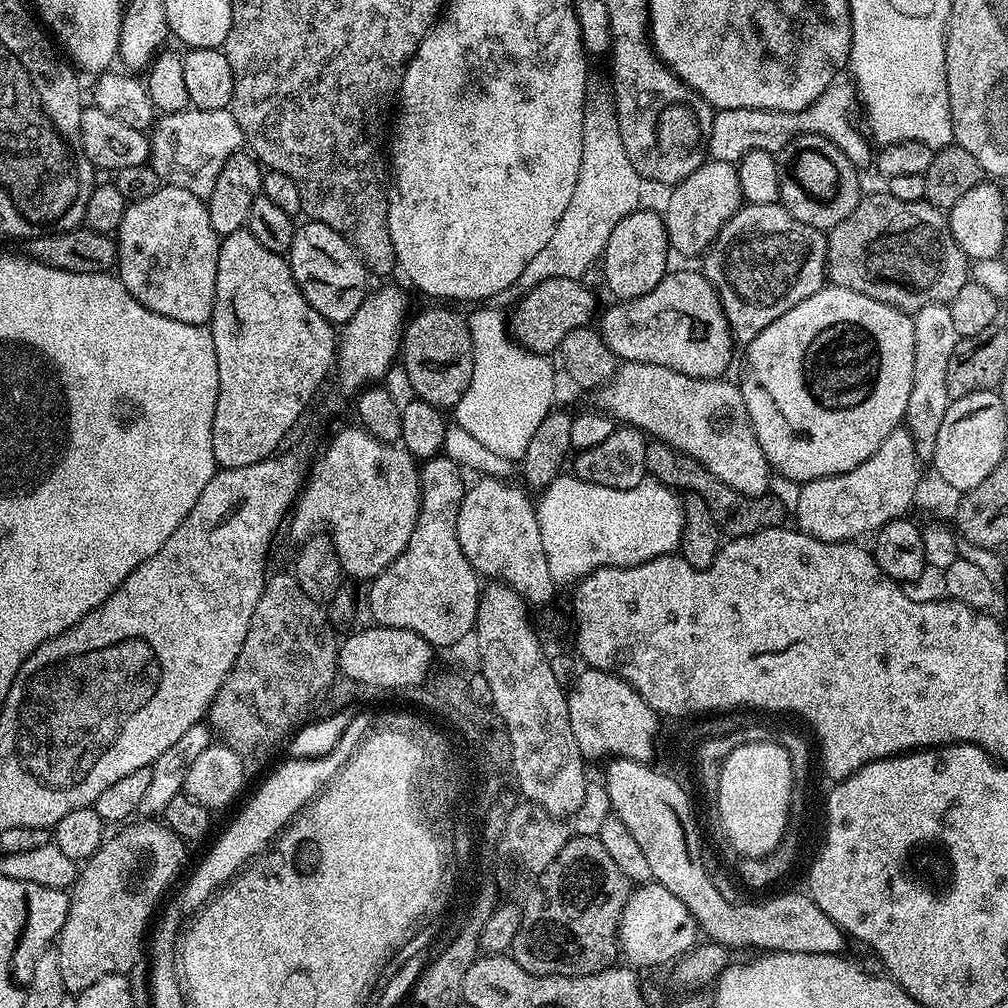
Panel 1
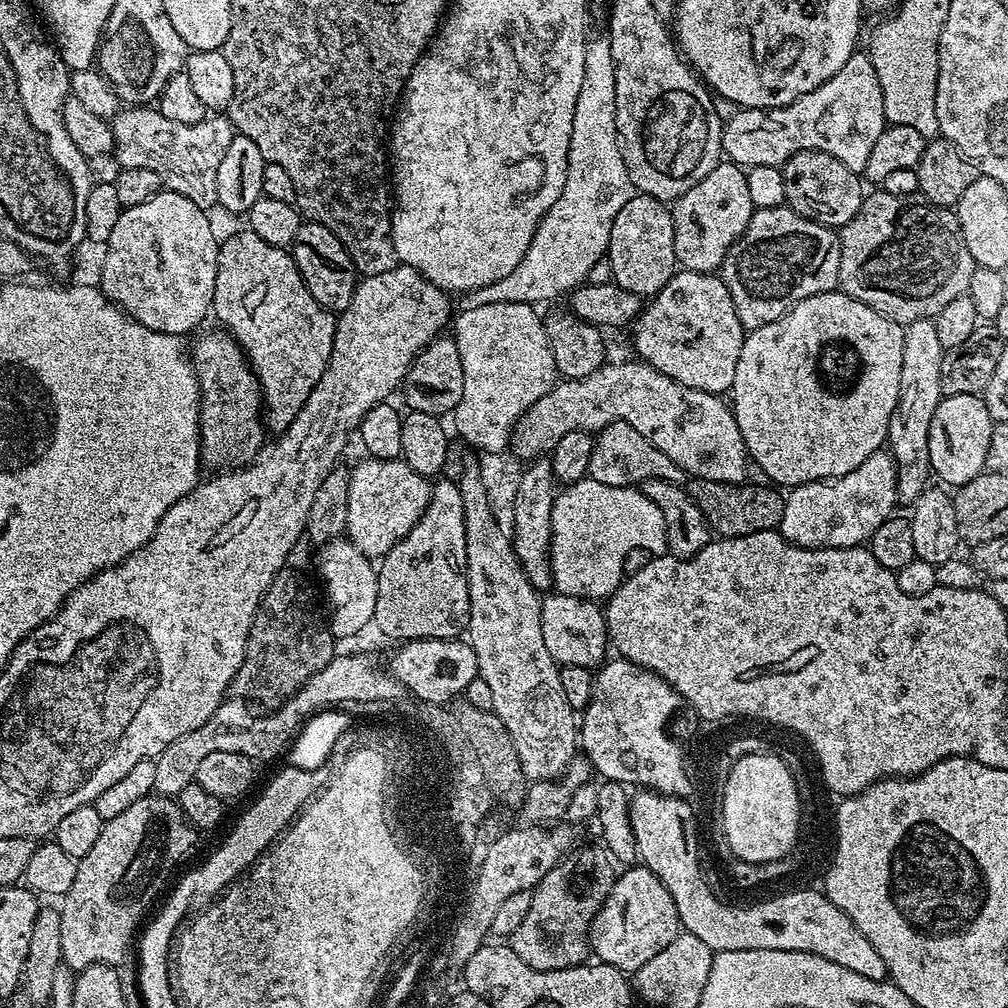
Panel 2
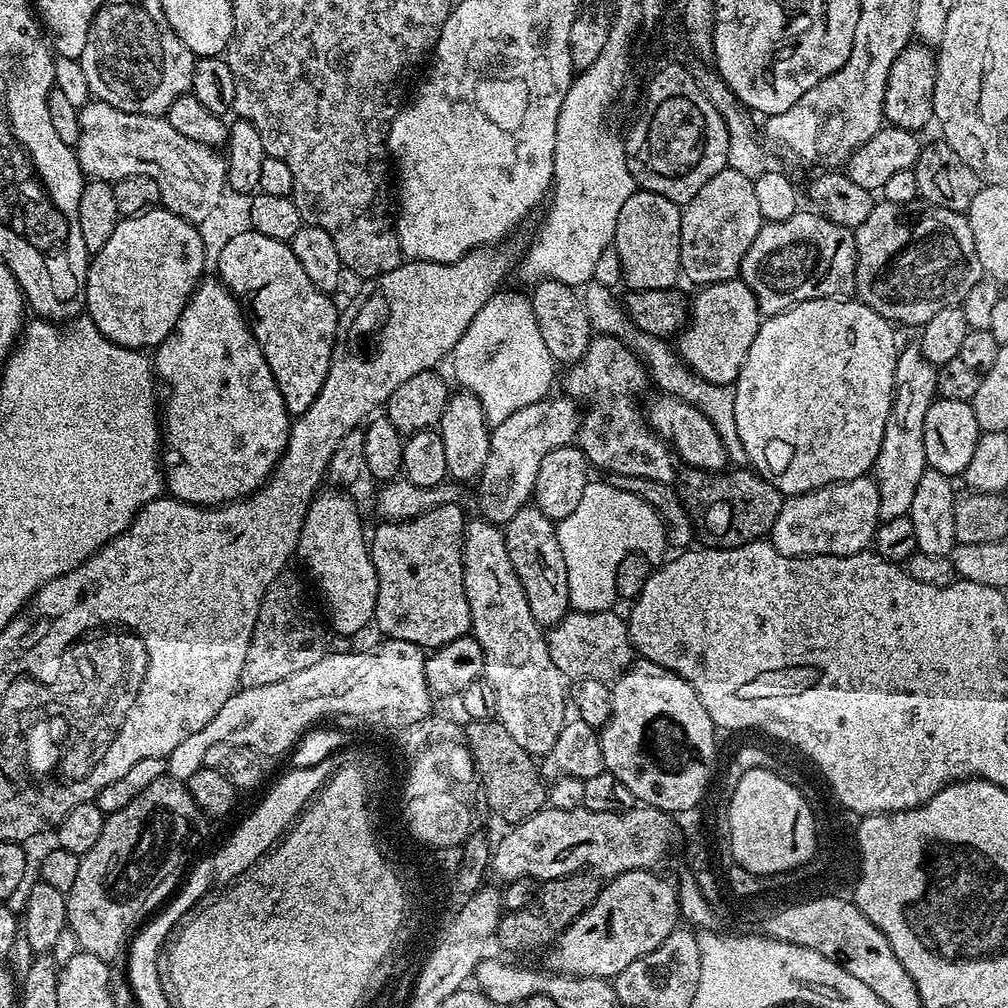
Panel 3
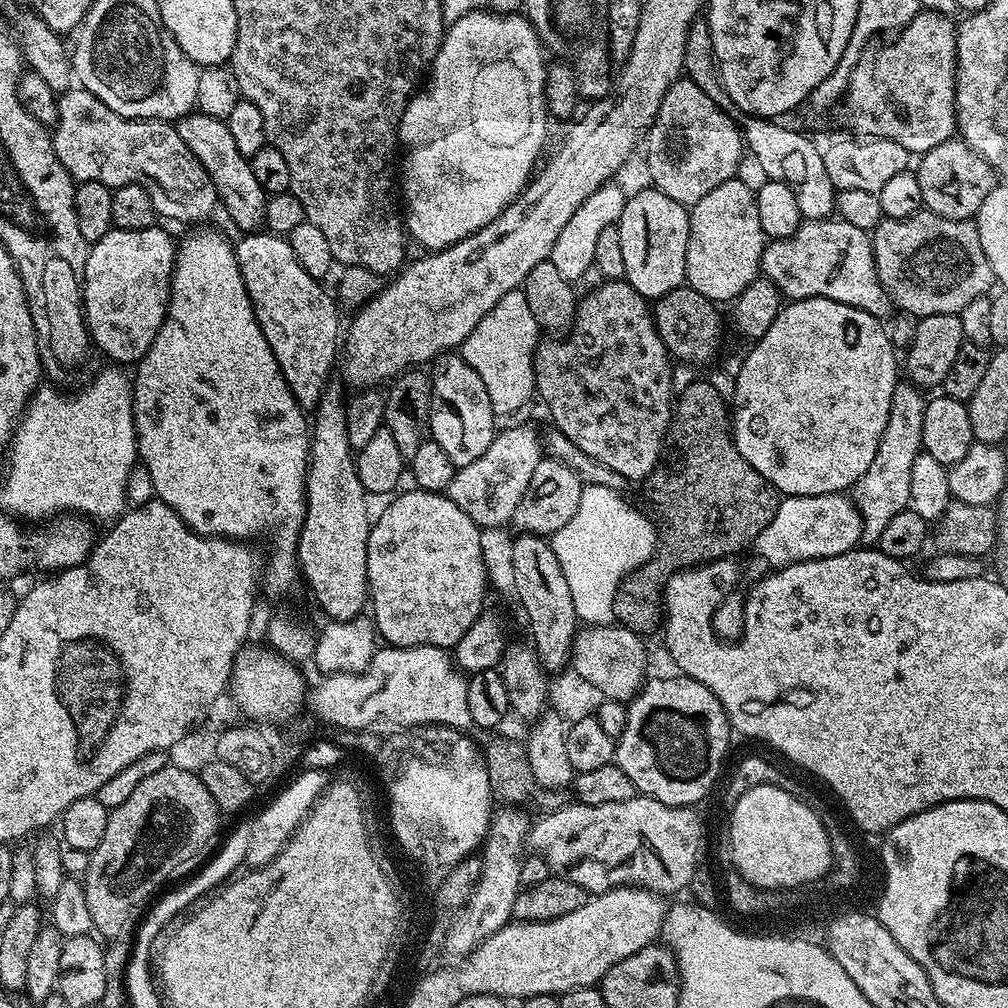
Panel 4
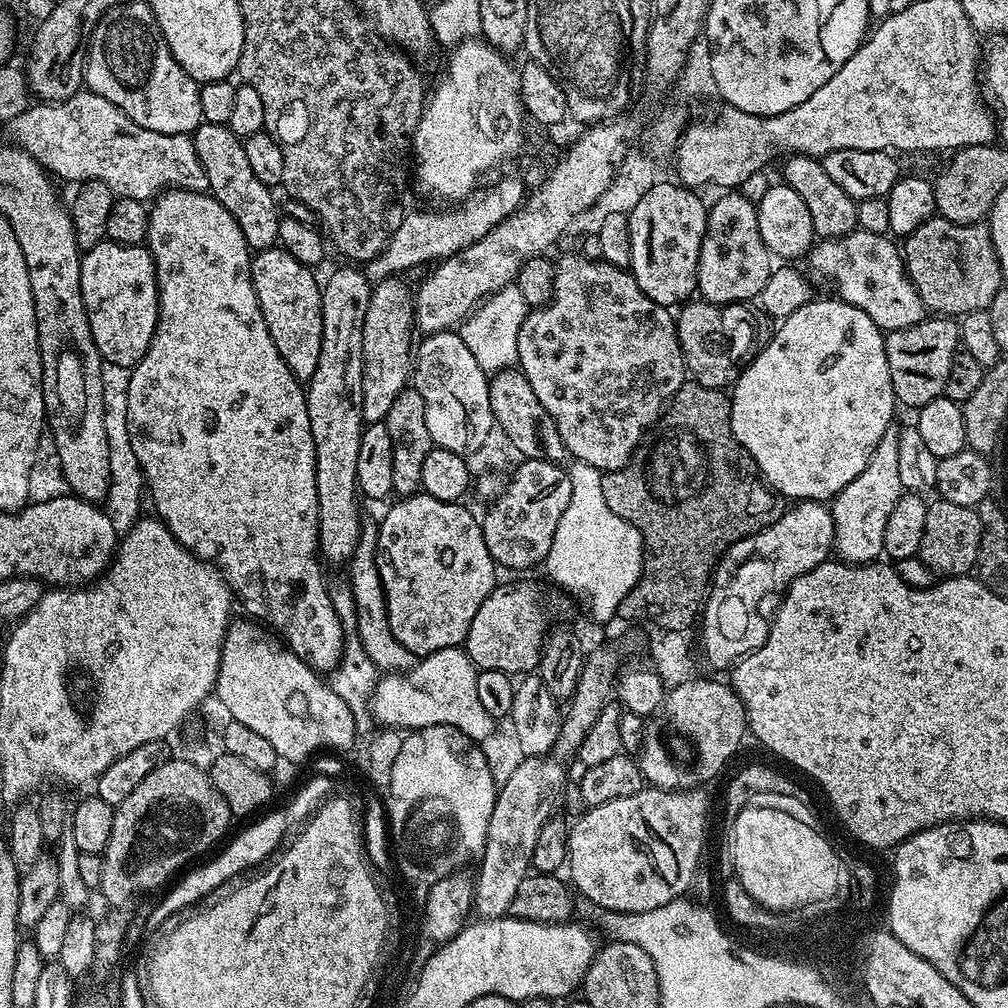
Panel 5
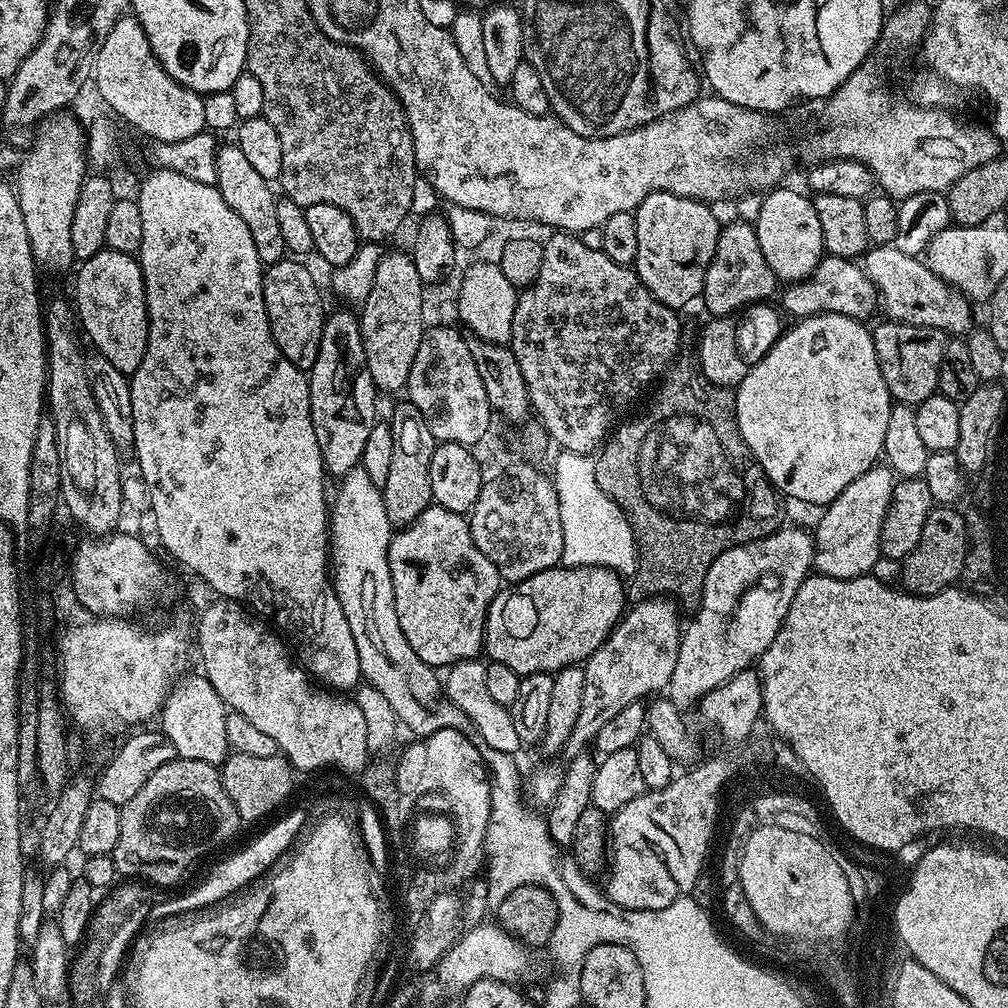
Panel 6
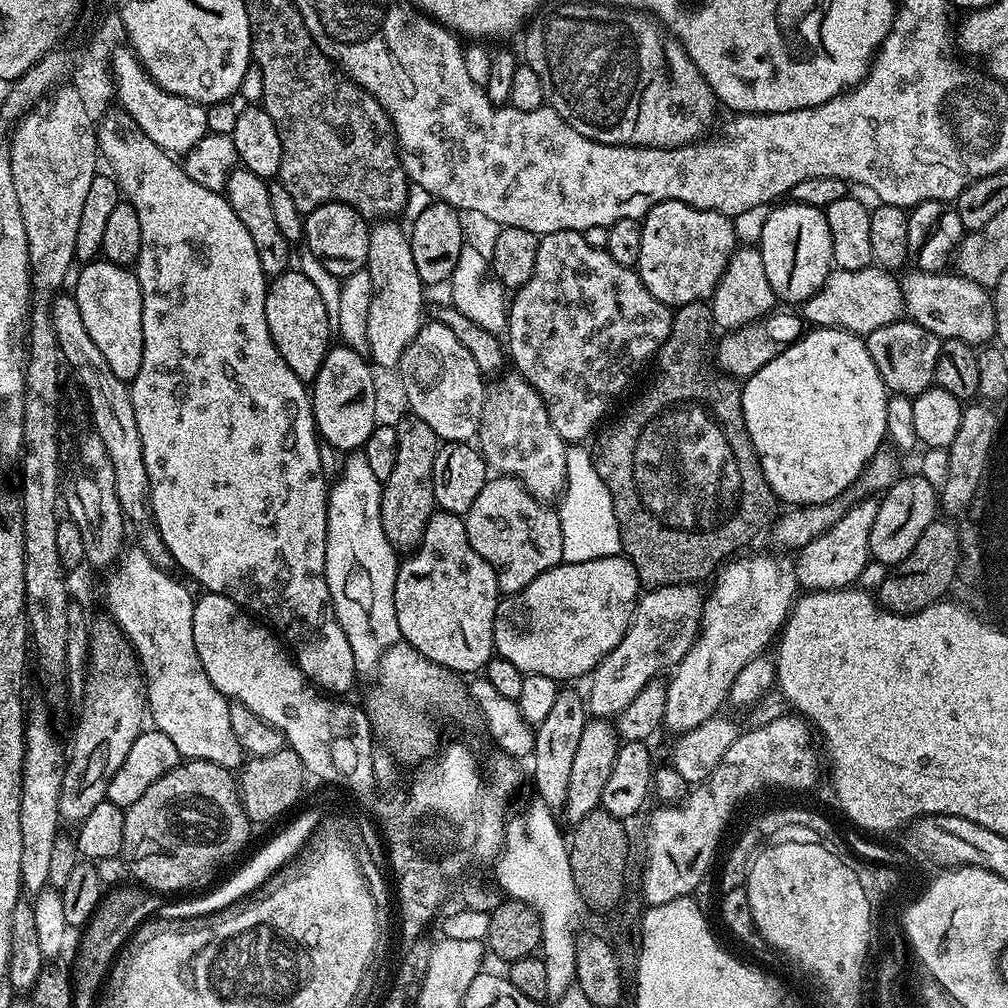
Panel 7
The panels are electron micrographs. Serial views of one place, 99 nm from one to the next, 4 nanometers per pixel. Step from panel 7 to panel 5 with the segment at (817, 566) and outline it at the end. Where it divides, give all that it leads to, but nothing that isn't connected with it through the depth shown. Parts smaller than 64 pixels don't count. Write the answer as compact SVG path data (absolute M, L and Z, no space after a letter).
M895 427L888 428L882 434L882 442L870 454L870 462L850 486L846 486L831 501L830 511L834 522L834 552L845 564L871 564L884 551L884 535L886 522L890 518L890 510L902 495L898 478L898 438L899 431Z

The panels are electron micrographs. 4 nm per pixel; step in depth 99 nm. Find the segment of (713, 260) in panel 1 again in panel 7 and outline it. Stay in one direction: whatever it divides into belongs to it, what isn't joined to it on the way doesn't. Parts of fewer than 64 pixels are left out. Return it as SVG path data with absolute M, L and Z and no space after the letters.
M913 271L913 276L903 281L904 306L907 315L930 330L941 341L961 340L973 346L984 346L995 337L994 306L989 289L959 274L937 274Z

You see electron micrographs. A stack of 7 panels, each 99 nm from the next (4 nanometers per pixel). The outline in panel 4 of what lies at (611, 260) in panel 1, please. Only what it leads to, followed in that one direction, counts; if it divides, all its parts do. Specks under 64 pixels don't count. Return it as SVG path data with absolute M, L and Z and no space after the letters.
M655 186L644 187L640 192L627 197L618 227L622 234L622 255L626 262L624 279L634 290L638 290L638 294L646 298L659 298L685 283L686 246L690 238L688 213L689 209L685 205L674 202L674 198L662 194Z

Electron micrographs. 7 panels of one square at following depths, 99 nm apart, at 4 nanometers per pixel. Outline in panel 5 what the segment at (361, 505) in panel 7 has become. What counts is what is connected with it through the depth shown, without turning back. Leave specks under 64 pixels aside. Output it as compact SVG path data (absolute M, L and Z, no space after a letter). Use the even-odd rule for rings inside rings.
M365 523L361 527L360 538L351 556L350 566L352 566L350 581L357 608L355 632L360 636L366 654L379 665L381 673L403 674L407 672L414 663L414 657L410 650L406 650L406 646L402 646L402 642L398 642L398 638L394 638L394 634L388 628L388 602L384 598L384 584L380 580L382 568L378 563L378 528L375 523ZM384 652L386 652L386 661L383 662Z

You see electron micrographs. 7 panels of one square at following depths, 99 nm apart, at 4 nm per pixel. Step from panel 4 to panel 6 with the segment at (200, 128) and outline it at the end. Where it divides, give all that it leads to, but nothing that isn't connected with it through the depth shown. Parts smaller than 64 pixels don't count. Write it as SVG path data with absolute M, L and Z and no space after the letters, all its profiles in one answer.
M235 142L221 143L216 149L216 189L226 198L226 206L246 222L250 238L254 238L254 250L258 250L260 263L267 266L285 259L286 253L282 242L282 229L278 226L277 193L272 193L273 185L262 174L250 166L250 161L242 155L242 150Z

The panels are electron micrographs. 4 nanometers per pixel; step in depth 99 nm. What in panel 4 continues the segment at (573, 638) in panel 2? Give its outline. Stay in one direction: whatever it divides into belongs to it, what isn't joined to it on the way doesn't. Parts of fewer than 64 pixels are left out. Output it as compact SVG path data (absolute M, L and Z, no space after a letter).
M615 623L584 626L572 643L571 671L577 672L602 692L605 700L630 701L644 686L644 644L641 633Z

